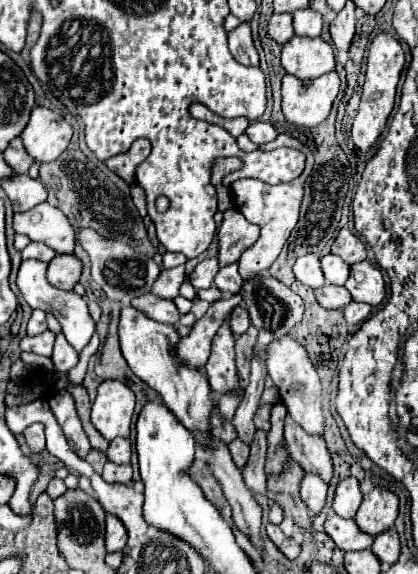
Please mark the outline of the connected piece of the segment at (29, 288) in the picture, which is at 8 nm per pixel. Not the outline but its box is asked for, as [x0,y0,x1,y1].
[18,260,94,352]

